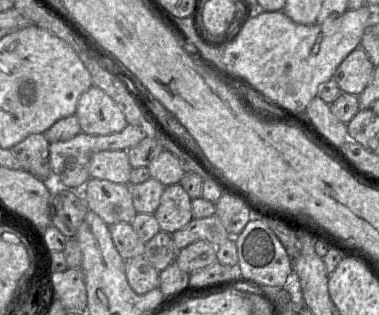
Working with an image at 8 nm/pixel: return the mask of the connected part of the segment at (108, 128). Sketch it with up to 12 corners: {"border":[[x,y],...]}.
{"border":[[95,86],[80,96],[75,115],[89,135],[128,125],[118,104]]}

